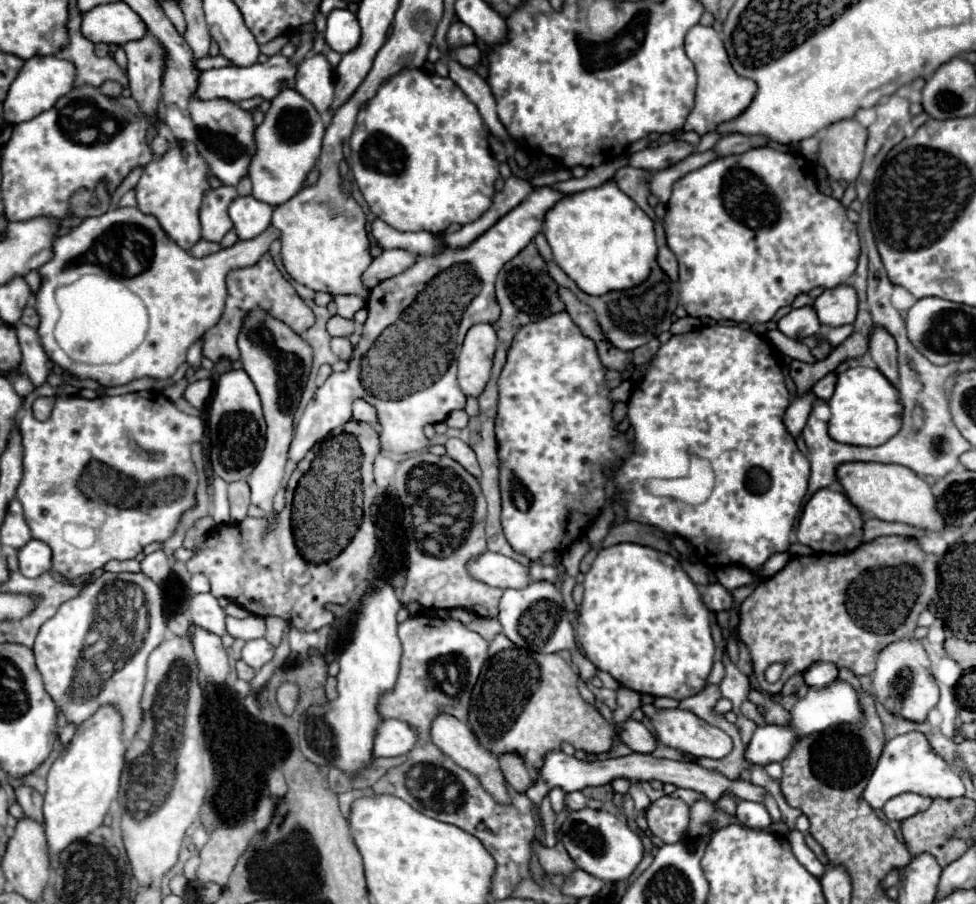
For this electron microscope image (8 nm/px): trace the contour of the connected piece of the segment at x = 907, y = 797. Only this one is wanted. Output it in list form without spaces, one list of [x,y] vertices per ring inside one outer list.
[[[900,794],[896,798],[890,798],[886,804],[884,804],[884,814],[888,820],[906,820],[918,812],[924,812],[928,810],[928,806],[932,804],[930,798],[924,798],[924,796],[918,796],[918,794]]]

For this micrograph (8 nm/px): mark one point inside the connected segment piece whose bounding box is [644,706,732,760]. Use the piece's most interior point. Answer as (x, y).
(681, 729)

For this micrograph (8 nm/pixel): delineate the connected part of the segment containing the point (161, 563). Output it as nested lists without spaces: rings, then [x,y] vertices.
[[[162,548],[156,550],[156,552],[152,552],[152,554],[148,554],[148,556],[142,560],[142,572],[144,572],[148,578],[152,578],[154,582],[158,582],[158,584],[162,584],[162,582],[170,576],[170,570],[172,570],[170,560],[168,560],[168,556],[164,554]]]

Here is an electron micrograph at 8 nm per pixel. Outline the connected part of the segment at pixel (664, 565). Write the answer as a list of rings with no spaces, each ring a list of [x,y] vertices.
[[[616,544],[602,548],[584,576],[584,600],[576,636],[586,658],[600,670],[612,674],[622,686],[650,696],[668,696],[674,700],[698,694],[706,686],[712,670],[714,640],[710,632],[710,614],[702,604],[700,592],[680,562],[666,554],[640,544]]]

